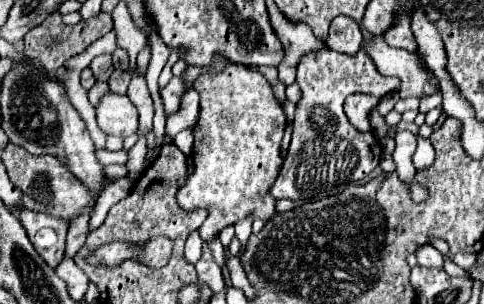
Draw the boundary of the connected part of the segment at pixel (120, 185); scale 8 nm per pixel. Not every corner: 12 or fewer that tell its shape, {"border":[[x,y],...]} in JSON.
{"border":[[117,179],[97,199],[90,231],[98,229],[112,205],[132,191],[134,183]]}

